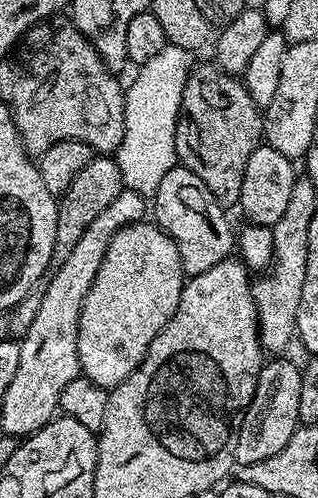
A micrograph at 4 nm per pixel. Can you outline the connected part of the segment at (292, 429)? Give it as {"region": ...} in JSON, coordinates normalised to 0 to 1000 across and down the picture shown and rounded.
{"region":[[[849,721],[833,727],[811,755],[786,815],[774,821],[755,849],[742,882],[736,924],[748,934],[818,930],[818,922],[846,922],[868,906],[893,906],[893,890],[943,859],[943,777],[950,775],[950,741],[912,725]]]}

